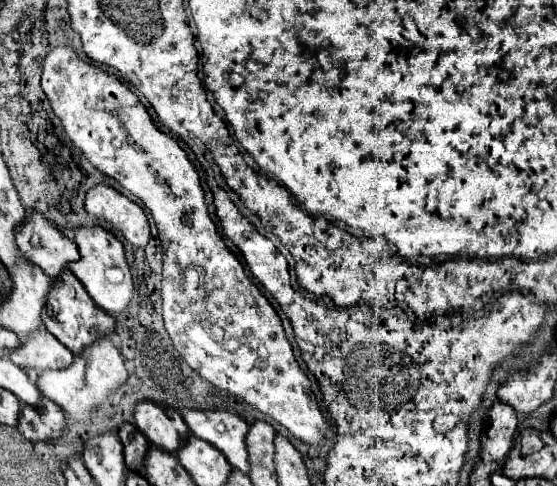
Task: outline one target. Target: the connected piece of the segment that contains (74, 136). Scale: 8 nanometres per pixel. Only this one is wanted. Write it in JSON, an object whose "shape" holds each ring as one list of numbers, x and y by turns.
{"shape":[[58,46,46,56,42,90,48,96,54,114,62,120,68,138,86,154,86,158,100,172,118,180,122,188,140,198,152,212,164,250,164,278,160,288,164,324,172,344,182,354,182,358,190,364,192,370,212,382,218,390,226,390,252,404,260,412,272,416,302,442,318,444,324,438,328,424,318,408,316,396,310,390,310,380,300,370,292,354,292,346,284,336,280,316,268,298,258,290,258,286,246,276,240,260,218,236,216,226,206,210,198,172,190,164,186,152,174,138,158,130,134,92,130,92,116,76,102,68,92,68,92,64,78,58,70,46]]}

